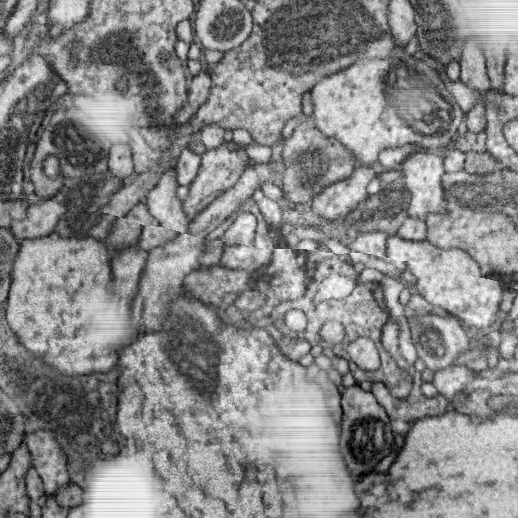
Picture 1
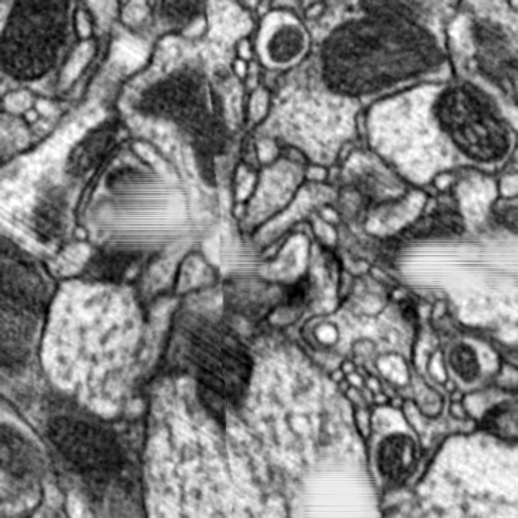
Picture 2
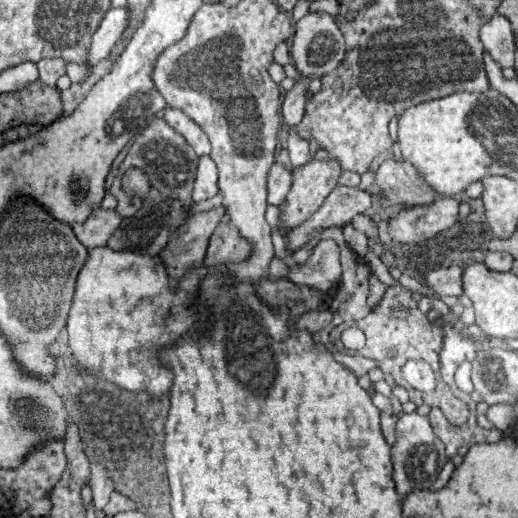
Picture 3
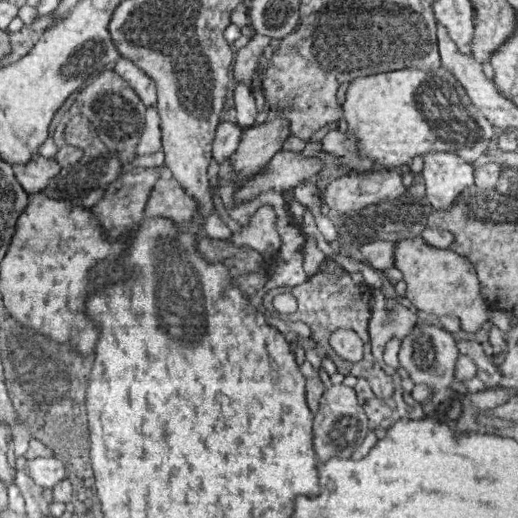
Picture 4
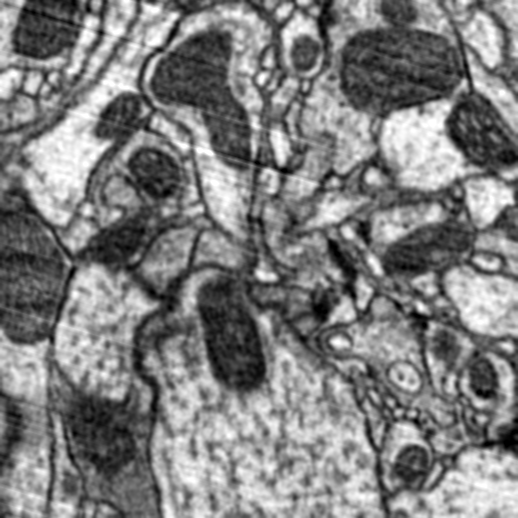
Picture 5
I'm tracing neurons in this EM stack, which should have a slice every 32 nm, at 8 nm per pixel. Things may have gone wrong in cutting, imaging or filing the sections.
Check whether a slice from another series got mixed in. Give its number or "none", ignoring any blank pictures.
none

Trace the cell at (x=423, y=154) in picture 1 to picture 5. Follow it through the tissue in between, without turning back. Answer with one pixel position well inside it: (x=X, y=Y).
(x=485, y=198)

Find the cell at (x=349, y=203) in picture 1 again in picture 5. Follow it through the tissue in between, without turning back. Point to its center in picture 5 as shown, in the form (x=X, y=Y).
(x=388, y=226)

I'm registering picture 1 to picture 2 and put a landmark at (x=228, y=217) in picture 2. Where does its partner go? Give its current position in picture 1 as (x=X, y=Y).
(x=174, y=199)

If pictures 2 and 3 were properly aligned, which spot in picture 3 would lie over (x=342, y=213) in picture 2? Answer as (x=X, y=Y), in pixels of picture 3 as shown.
(x=373, y=220)

